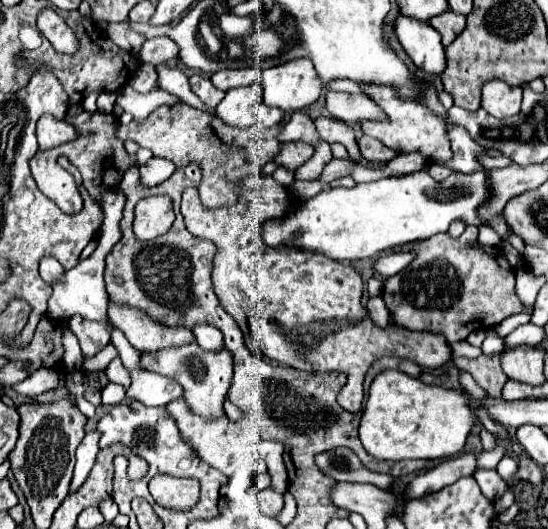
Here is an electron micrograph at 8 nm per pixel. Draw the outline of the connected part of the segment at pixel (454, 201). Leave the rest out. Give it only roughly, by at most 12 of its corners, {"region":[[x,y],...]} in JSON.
{"region":[[488,171],[386,177],[324,189],[264,223],[270,247],[334,261],[492,227],[512,267],[504,213],[484,221]]}

